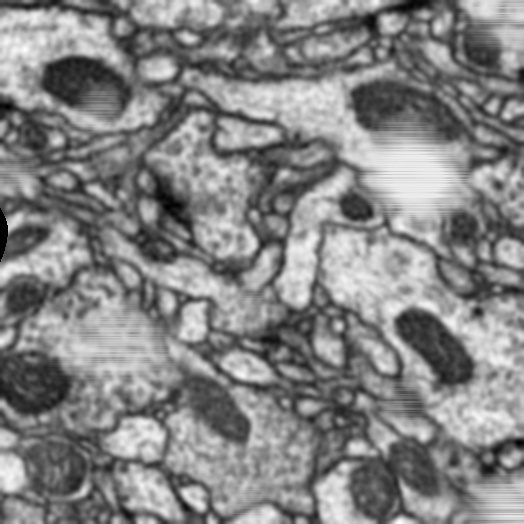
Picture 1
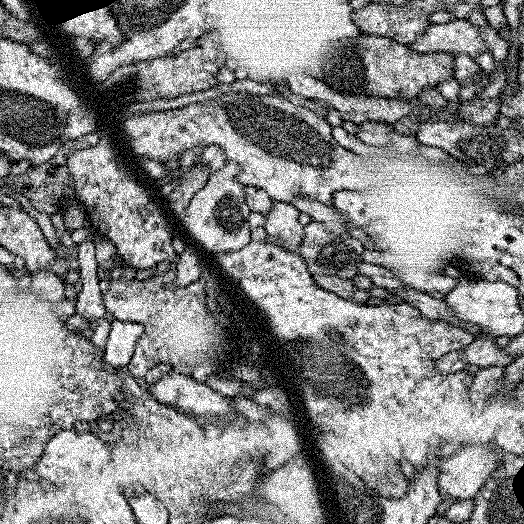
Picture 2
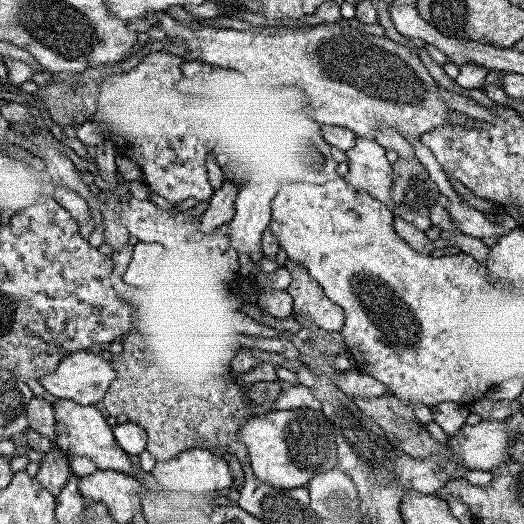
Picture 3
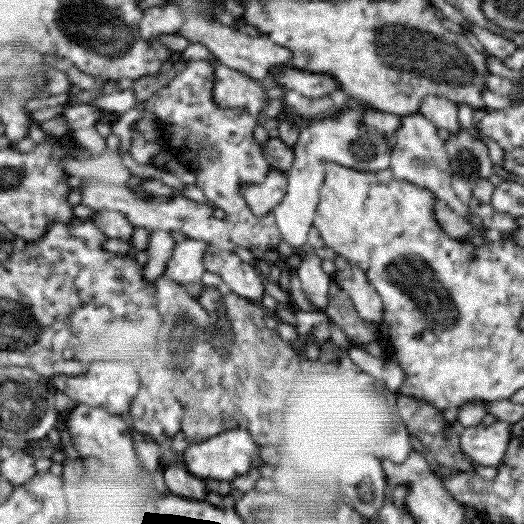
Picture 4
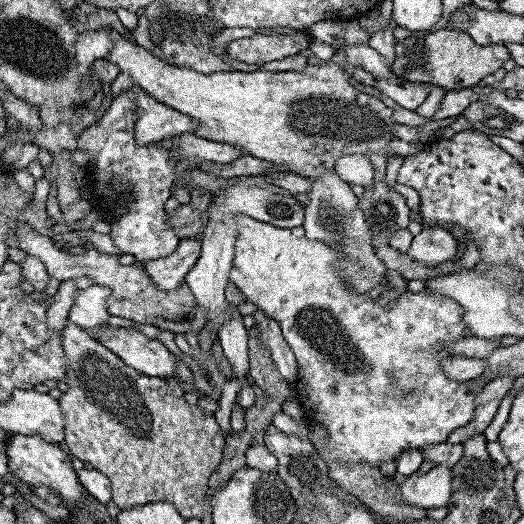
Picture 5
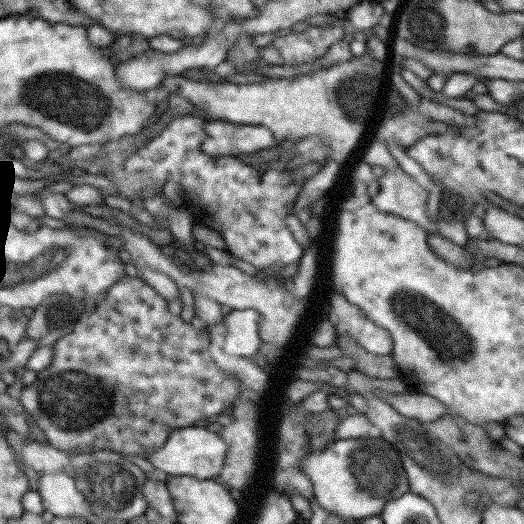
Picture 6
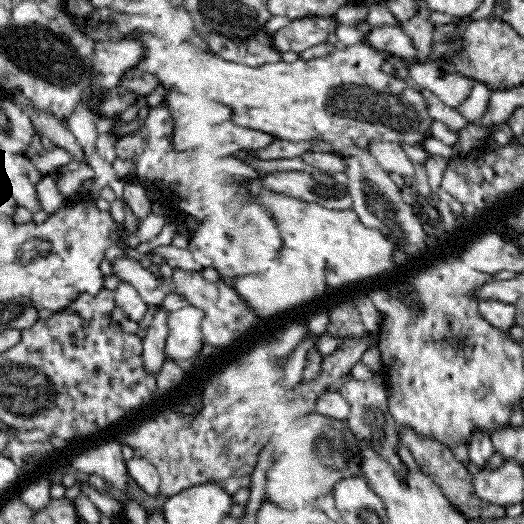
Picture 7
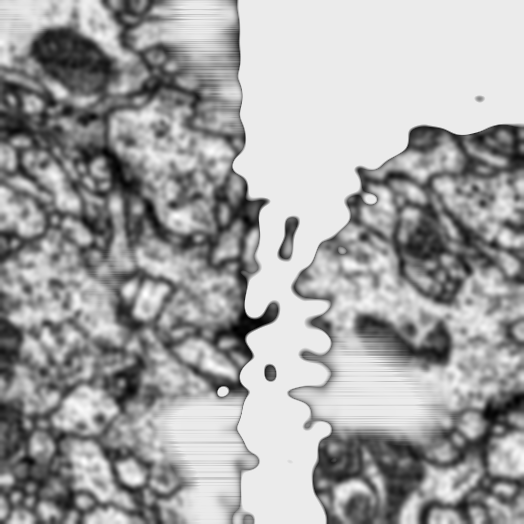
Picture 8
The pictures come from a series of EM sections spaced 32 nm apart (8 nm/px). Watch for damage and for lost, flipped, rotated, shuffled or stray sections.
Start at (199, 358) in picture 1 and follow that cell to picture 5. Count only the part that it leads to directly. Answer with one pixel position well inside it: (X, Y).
(140, 434)

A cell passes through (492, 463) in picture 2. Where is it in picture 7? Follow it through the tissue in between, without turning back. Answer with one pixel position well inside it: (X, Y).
(508, 485)

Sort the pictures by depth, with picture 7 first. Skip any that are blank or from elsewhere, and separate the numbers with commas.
7, 5, 4, 1, 6, 3, 8, 2

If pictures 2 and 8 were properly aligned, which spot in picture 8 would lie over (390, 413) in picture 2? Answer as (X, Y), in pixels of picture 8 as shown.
(467, 373)

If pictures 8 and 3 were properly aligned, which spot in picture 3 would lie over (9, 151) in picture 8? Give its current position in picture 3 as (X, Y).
(0, 120)

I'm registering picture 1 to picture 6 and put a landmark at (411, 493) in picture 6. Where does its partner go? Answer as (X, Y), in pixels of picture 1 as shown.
(403, 513)

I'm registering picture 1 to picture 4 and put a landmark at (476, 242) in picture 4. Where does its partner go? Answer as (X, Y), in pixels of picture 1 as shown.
(478, 298)

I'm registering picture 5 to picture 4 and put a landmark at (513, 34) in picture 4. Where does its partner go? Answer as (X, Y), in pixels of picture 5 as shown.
(422, 85)

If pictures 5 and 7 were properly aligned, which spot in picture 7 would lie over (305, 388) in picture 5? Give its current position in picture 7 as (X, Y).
(385, 338)

